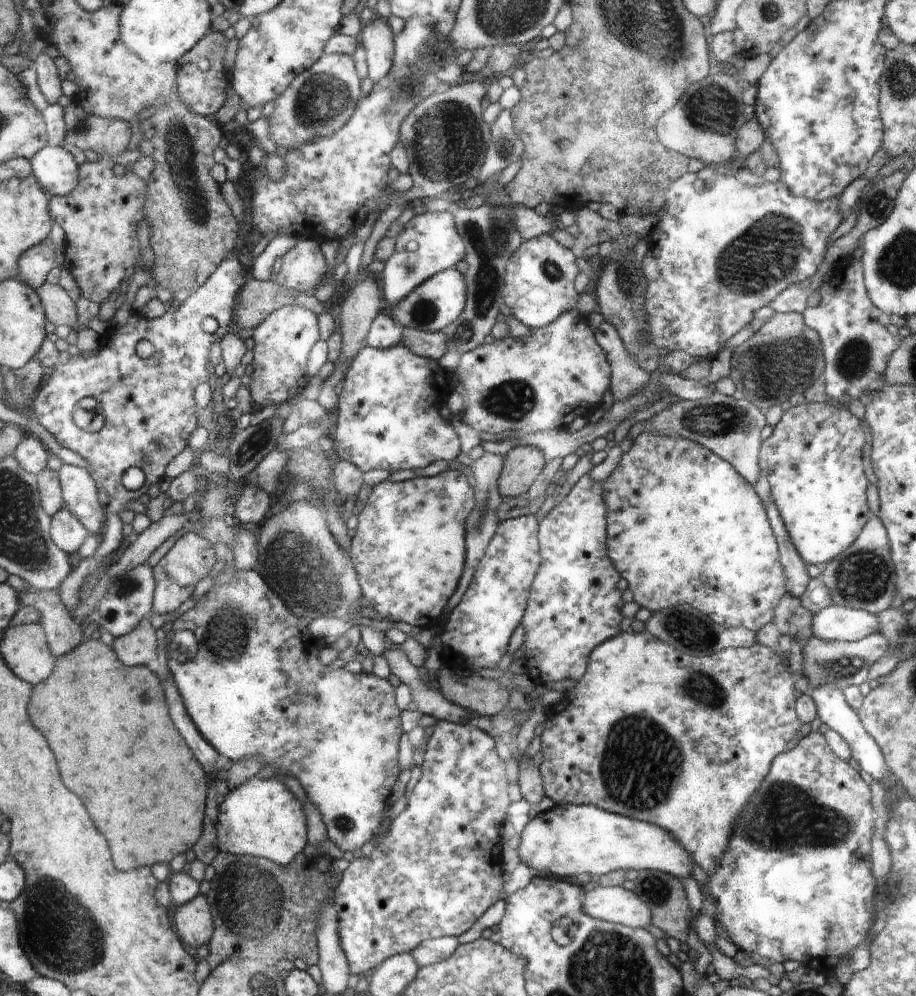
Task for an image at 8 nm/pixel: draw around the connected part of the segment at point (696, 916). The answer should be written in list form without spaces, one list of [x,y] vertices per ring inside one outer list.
[[[555,804],[548,811],[537,813],[535,817],[530,819],[530,822],[526,823],[520,837],[520,845],[517,848],[517,852],[521,862],[539,871],[540,874],[548,876],[554,874],[554,876],[570,878],[570,876],[590,874],[594,878],[594,874],[596,874],[597,879],[598,874],[602,876],[602,874],[608,874],[608,872],[614,870],[627,871],[632,869],[641,871],[652,869],[653,871],[662,871],[684,879],[684,888],[688,888],[688,900],[692,900],[692,918],[694,919],[693,927],[689,930],[686,943],[689,948],[697,951],[697,961],[694,964],[696,972],[707,979],[707,966],[712,962],[713,958],[711,952],[703,944],[712,944],[714,938],[716,938],[715,918],[708,911],[704,911],[706,908],[705,897],[700,890],[699,883],[690,873],[694,860],[687,849],[667,829],[660,828],[660,825],[611,813],[594,805]]]

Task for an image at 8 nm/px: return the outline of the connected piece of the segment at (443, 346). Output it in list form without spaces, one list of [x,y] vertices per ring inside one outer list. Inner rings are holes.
[[[402,328],[402,332],[402,343],[407,344],[412,352],[420,356],[438,361],[447,353],[447,340],[443,331],[419,331]]]

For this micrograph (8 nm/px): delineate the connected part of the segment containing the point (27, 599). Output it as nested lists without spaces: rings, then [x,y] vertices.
[[[30,586],[29,591],[20,593],[23,604],[32,604],[41,612],[41,622],[47,629],[47,635],[52,650],[57,658],[66,656],[69,652],[76,650],[81,643],[84,643],[84,629],[80,624],[69,606],[62,600],[61,591],[41,591]]]

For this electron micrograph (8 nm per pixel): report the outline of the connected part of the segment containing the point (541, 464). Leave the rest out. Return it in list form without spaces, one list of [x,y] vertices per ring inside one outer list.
[[[516,445],[503,458],[503,469],[498,479],[498,492],[504,497],[524,494],[537,476],[544,476],[546,456],[539,448]]]

